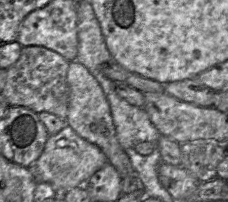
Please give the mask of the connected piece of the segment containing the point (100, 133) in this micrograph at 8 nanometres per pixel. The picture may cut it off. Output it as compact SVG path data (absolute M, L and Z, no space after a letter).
M71 61L66 81L68 85L68 113L65 120L68 126L81 138L99 147L121 178L131 175L134 168L116 138L109 103L95 77L81 63Z

